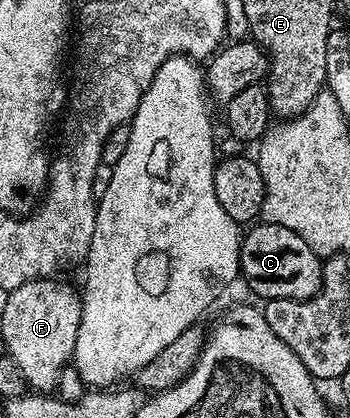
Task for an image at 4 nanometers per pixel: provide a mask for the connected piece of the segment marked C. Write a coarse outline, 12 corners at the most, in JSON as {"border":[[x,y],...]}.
{"border":[[256,222],[239,244],[260,300],[308,299],[324,260],[293,229]]}

